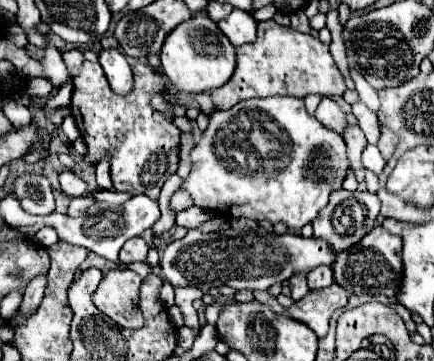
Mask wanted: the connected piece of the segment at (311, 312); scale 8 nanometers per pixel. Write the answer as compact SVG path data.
M336 283L326 287L326 289L310 291L302 301L294 303L288 309L280 307L276 297L270 295L268 291L254 291L254 297L256 297L256 301L268 305L274 313L288 315L288 317L308 325L310 329L314 329L314 333L318 337L324 337L328 333L328 321L330 321L332 313L348 303L346 291Z

